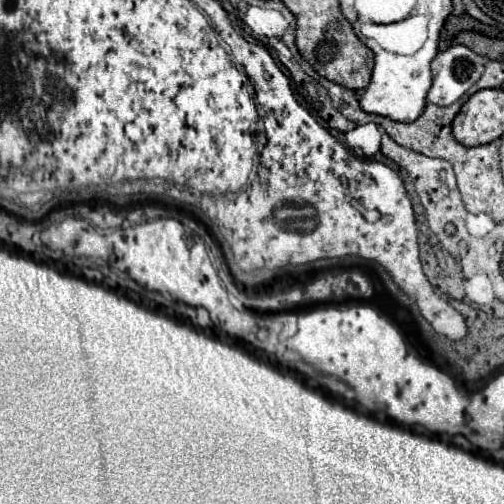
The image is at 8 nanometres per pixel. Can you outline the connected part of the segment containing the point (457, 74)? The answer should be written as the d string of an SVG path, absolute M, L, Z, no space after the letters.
M465 45L449 47L431 61L433 85L427 99L435 105L455 103L483 73L483 57Z

